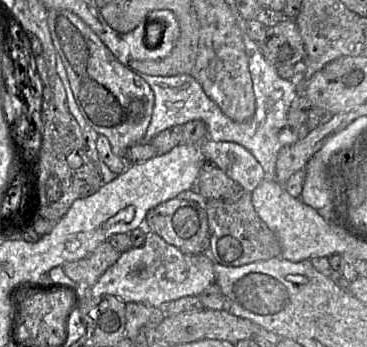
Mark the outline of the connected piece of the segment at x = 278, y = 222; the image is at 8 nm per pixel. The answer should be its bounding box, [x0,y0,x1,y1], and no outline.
[251,178,347,262]

